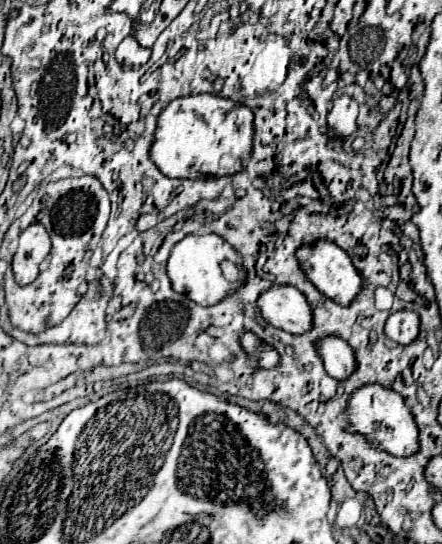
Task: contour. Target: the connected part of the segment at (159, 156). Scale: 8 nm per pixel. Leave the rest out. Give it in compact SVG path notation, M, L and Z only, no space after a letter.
M204 93L180 97L168 103L158 117L156 139L150 157L166 177L206 179L226 177L244 169L254 145L254 113L232 99Z

